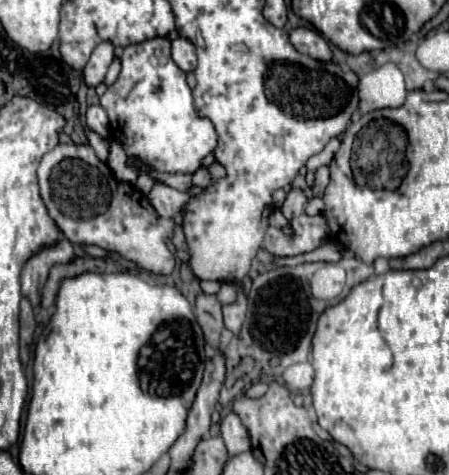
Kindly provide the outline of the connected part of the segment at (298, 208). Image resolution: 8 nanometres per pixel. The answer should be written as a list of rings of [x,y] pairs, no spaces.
[[[292,189],[288,195],[286,195],[286,201],[282,205],[282,213],[286,219],[292,219],[292,217],[298,217],[304,213],[304,205],[306,205],[308,197],[304,195],[302,189]]]

